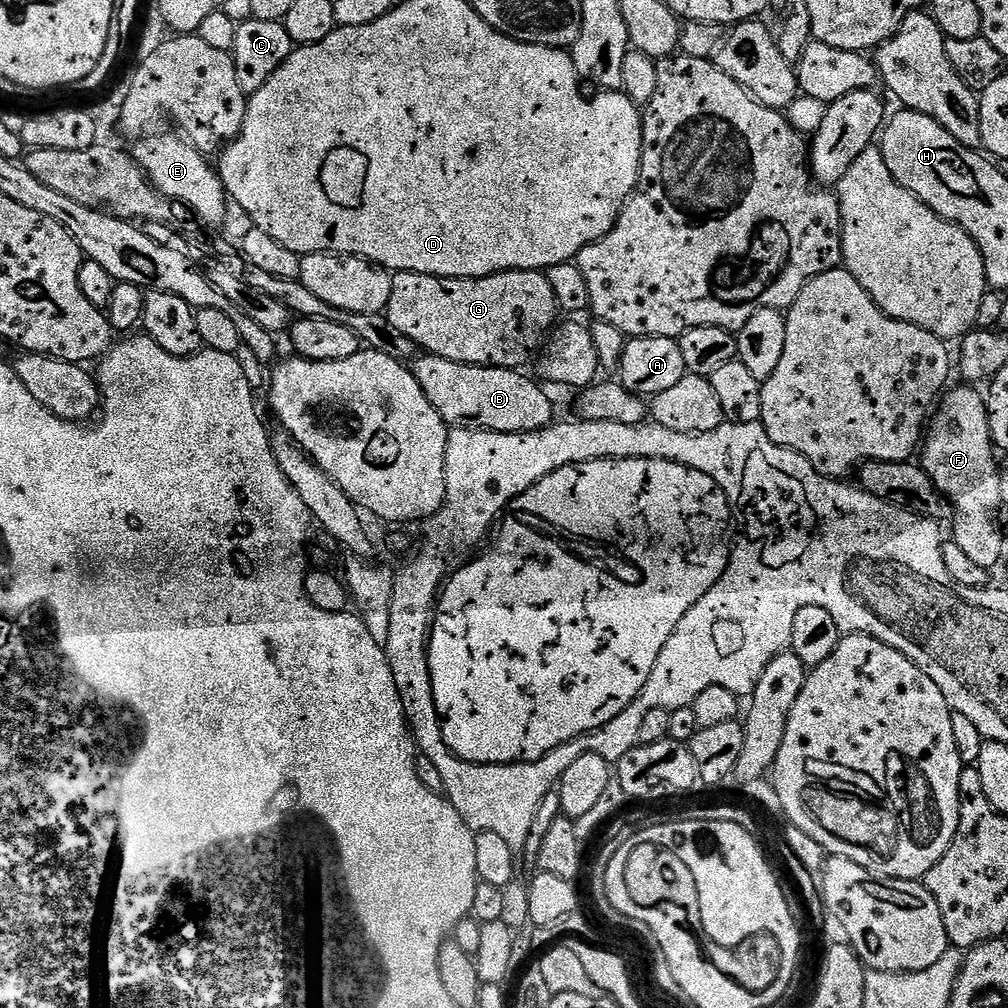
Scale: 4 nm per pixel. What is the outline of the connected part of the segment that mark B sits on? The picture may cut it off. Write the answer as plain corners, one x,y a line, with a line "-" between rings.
420,354
411,361
410,371
449,429
541,432
553,423
551,398
532,376
533,381
515,368
483,368
480,364
459,364
441,356

